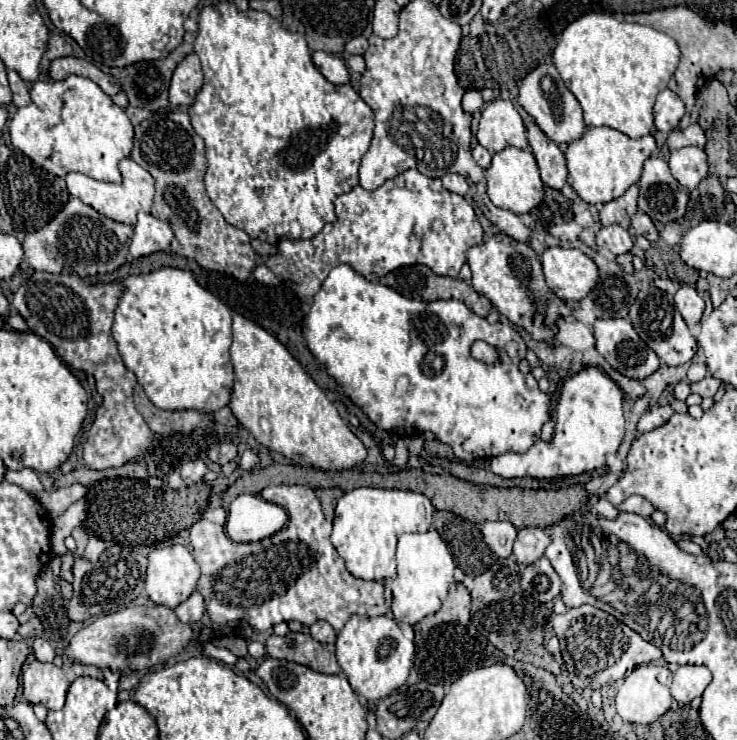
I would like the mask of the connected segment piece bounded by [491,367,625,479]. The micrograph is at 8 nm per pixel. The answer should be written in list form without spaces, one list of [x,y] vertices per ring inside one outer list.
[[[585,367],[565,379],[555,407],[555,437],[551,443],[539,441],[527,453],[503,453],[491,459],[491,471],[499,477],[553,479],[581,475],[605,465],[607,455],[617,453],[625,435],[623,391],[597,367]]]

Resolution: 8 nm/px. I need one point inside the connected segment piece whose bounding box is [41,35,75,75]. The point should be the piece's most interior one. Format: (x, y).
(58, 46)

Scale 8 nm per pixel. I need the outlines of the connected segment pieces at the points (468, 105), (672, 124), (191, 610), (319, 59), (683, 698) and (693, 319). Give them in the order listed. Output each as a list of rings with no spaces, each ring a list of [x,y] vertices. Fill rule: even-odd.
[[[469,89],[469,91],[463,95],[463,109],[465,109],[467,113],[477,113],[481,107],[483,107],[481,91]]]
[[[665,89],[657,95],[657,103],[655,103],[657,131],[661,131],[661,133],[673,131],[679,125],[683,115],[685,115],[685,105],[677,93],[673,93],[671,89]]]
[[[193,593],[183,605],[177,605],[175,609],[175,615],[181,623],[187,623],[187,625],[195,625],[197,621],[201,621],[203,613],[205,613],[205,607],[203,607],[203,597],[199,593]]]
[[[315,51],[311,55],[313,59],[313,65],[323,73],[325,79],[329,79],[331,83],[335,85],[343,85],[343,83],[349,83],[349,71],[345,67],[345,63],[331,55],[331,53],[325,53],[325,51]]]
[[[683,665],[675,671],[671,695],[683,703],[689,705],[695,697],[699,697],[705,687],[711,683],[711,671],[703,665]]]
[[[681,285],[681,289],[675,293],[675,307],[681,313],[681,317],[685,319],[685,323],[695,329],[701,321],[703,309],[705,309],[705,301],[703,297],[697,293],[695,287],[691,285]]]

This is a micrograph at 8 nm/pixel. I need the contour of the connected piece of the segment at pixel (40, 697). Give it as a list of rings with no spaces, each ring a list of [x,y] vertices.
[[[33,661],[23,669],[23,697],[33,705],[45,705],[47,709],[61,709],[69,679],[65,671],[53,663]]]

